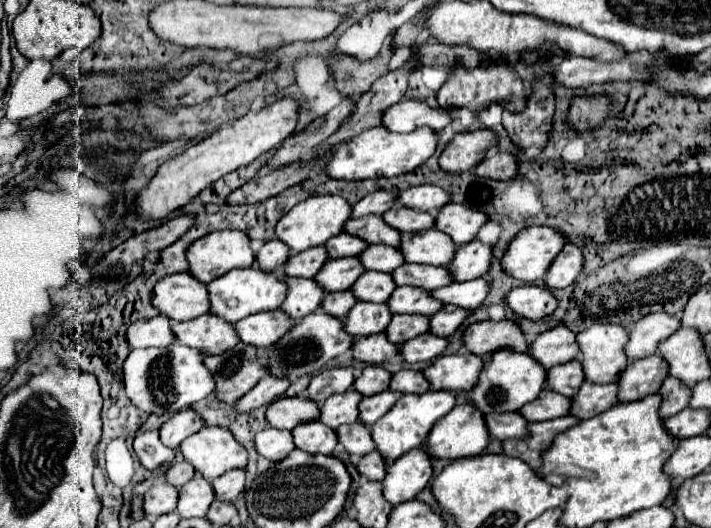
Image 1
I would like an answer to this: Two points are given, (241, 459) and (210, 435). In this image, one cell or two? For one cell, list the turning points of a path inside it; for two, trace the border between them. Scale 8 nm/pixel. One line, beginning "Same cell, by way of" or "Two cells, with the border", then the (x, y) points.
Same cell, by way of (238, 459)

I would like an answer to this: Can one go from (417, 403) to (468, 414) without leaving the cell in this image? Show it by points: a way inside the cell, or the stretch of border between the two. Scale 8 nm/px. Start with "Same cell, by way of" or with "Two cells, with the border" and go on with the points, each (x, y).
Two cells, with the border (423, 446), (435, 422), (444, 418), (459, 402)

